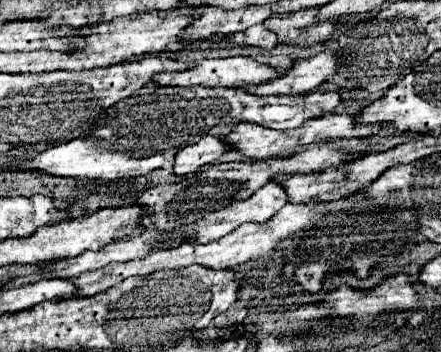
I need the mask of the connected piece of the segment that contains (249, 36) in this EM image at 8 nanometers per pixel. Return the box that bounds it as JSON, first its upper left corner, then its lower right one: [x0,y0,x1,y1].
[214,26,276,50]

